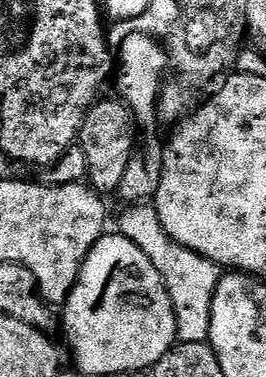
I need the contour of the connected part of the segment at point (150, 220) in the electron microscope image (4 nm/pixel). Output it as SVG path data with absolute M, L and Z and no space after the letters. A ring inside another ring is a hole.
M132 204L127 209L128 211L120 218L118 233L126 240L138 244L138 248L146 252L150 264L158 268L174 304L179 341L208 342L210 312L216 285L222 277L221 267L198 252L175 242L166 232L166 228L162 228L162 220L158 216L155 205Z

